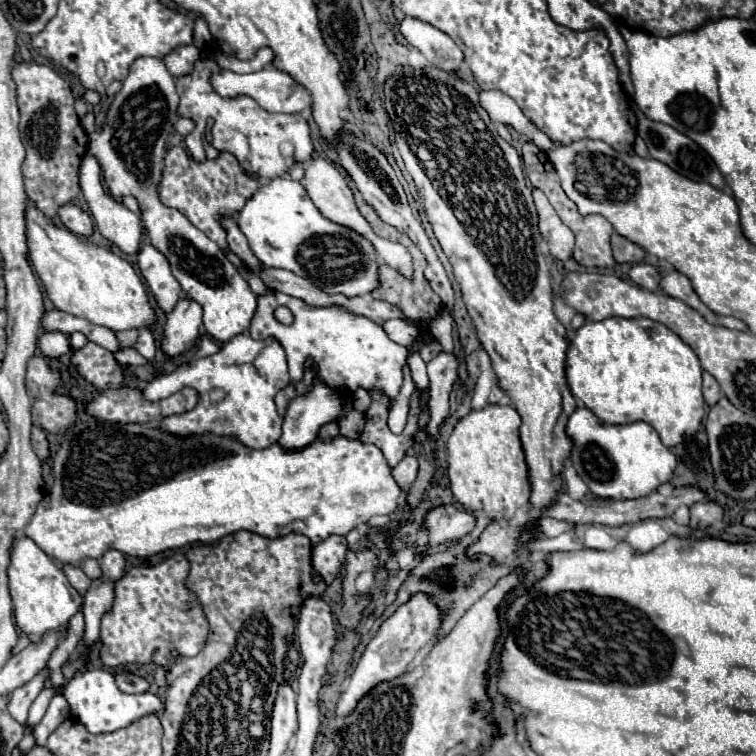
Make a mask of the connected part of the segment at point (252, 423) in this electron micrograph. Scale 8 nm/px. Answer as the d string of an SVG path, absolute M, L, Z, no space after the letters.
M236 335L230 341L226 341L218 353L210 357L192 359L190 363L184 363L174 371L164 373L154 381L150 381L144 387L144 397L150 401L158 401L180 391L182 387L192 387L200 393L198 405L188 413L166 417L160 423L160 429L176 435L186 433L232 435L252 449L264 449L276 443L282 435L280 427L282 417L278 415L274 403L274 397L280 389L280 379L284 379L284 387L292 385L282 345L272 337L256 341L250 335Z

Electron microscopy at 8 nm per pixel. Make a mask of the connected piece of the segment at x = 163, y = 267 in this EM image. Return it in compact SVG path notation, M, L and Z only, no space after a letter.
M142 245L138 251L138 267L160 309L164 313L170 313L182 295L182 287L172 275L168 259L160 251L156 251L156 247Z

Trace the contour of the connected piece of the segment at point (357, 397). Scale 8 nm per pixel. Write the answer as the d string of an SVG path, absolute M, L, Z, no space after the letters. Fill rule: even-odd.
M359 388L352 393L352 401L355 410L365 413L370 406L371 397L367 390Z

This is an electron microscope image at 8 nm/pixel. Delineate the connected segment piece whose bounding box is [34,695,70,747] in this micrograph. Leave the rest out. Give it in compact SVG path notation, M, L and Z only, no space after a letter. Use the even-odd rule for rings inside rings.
M62 695L52 697L50 707L48 707L48 711L46 711L46 717L42 719L42 723L40 723L38 727L34 727L34 735L40 735L40 745L42 745L42 747L46 745L48 735L50 735L66 717L70 717L70 707L68 707L66 699L64 699Z

